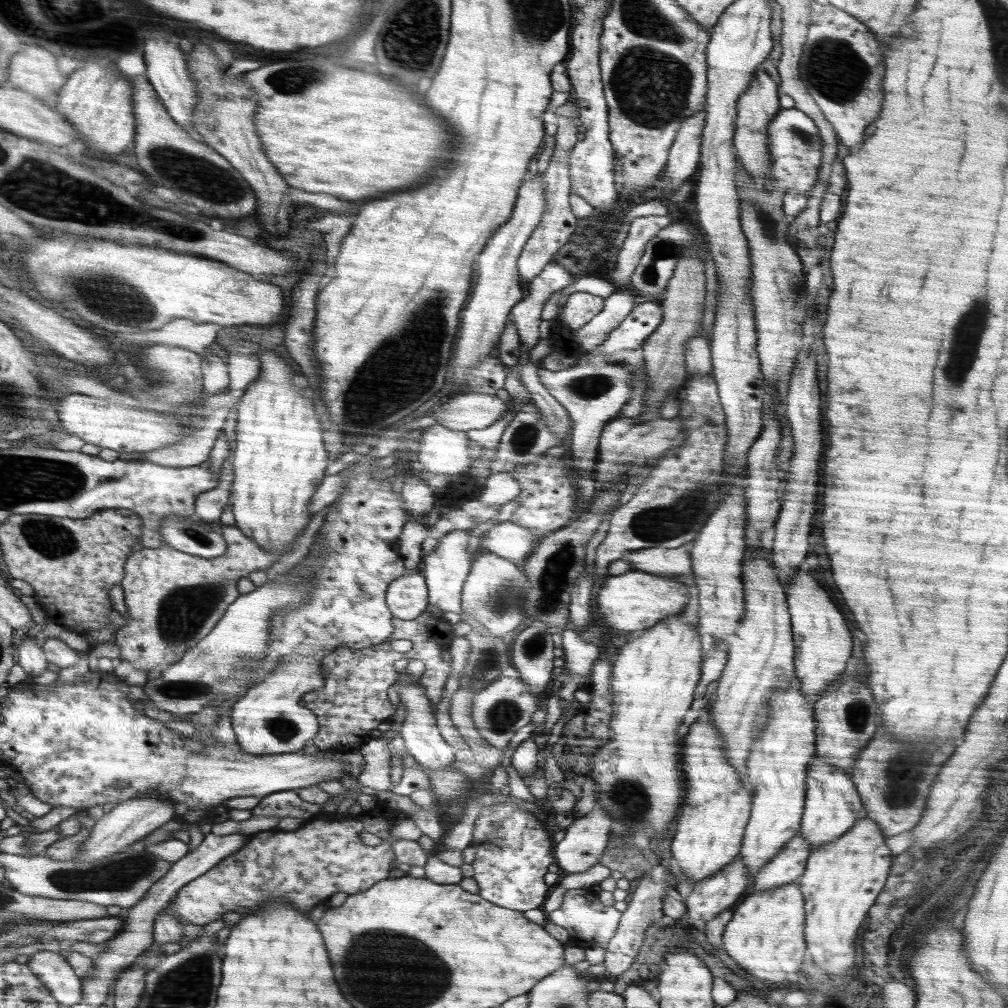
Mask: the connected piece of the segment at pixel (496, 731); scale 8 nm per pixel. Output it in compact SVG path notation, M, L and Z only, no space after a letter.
M500 677L473 696L472 714L470 714L470 716L482 739L490 745L496 746L501 751L505 751L515 732L520 730L522 726L526 726L526 724L530 723L532 714L538 708L538 697L538 694L528 693L525 685L522 685L522 682L519 682L517 679Z

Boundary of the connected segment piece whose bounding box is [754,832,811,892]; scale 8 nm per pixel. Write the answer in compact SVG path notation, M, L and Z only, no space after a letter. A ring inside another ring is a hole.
M798 832L755 874L754 890L764 892L797 881L806 868L810 852L808 842Z

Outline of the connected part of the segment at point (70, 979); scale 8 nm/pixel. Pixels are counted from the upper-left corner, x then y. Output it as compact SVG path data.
M38 951L26 962L58 1002L66 1006L84 1000L84 982L70 963L52 951Z

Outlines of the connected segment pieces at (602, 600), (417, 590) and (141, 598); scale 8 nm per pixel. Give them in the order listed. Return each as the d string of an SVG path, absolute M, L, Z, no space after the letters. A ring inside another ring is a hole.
M634 570L634 572L626 572L626 574L608 575L602 580L598 598L596 598L597 614L601 623L615 628L620 634L620 632L644 630L644 628L658 624L666 616L674 616L674 614L682 612L682 608L688 604L688 600L690 600L688 586L684 586L676 580L670 580L670 578Z
M421 571L404 574L386 589L386 604L393 617L412 620L428 606L428 588Z
M218 522L222 527L222 537L226 541L225 554L216 558L202 558L193 554L186 554L181 550L163 544L158 548L146 548L134 551L125 565L125 578L122 581L125 605L129 619L112 636L112 643L119 646L121 660L128 660L136 667L163 668L180 660L188 649L194 647L216 626L226 609L241 594L238 593L237 582L243 576L248 577L256 569L268 569L276 562L276 555L266 552L254 539L242 533L235 524L230 526Z

